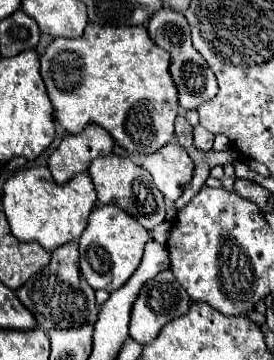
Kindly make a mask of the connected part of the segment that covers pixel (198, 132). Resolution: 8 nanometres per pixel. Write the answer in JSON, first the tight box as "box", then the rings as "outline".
{"box":[193,125,213,151],"outline":[[[197,125],[193,129],[193,145],[199,149],[199,151],[209,151],[211,149],[211,143],[213,143],[213,133],[209,133],[205,127]]]}

